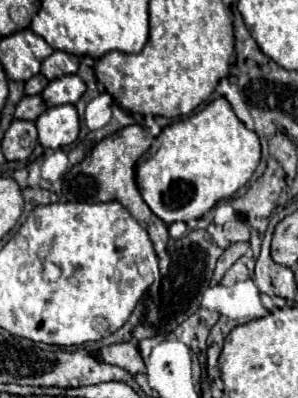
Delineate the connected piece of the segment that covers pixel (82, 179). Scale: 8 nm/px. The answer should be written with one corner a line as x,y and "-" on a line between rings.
126,126
118,132
114,132
112,136
104,138
102,142
98,142
92,152
76,166
72,166
66,176
64,176
64,188
62,194
66,196
68,202
120,202
148,232
154,250
162,252
166,248
168,242
168,228
166,224
148,208
148,204
144,204
140,190
136,186
136,174
134,174
134,166
136,160
150,148
152,138
148,136
148,132
142,126

